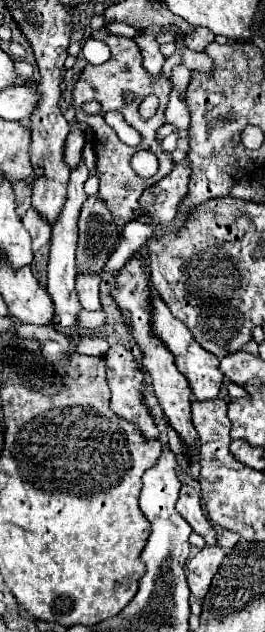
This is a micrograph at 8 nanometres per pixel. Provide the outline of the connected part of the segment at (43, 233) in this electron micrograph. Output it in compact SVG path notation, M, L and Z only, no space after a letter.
M32 209L30 213L26 213L26 217L22 217L22 223L32 237L32 251L38 251L42 245L50 241L50 233L52 233L50 225L46 225L46 221L42 221L42 217L38 217L38 213L34 213Z

